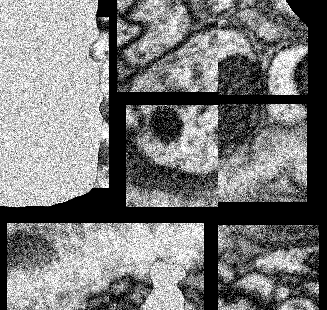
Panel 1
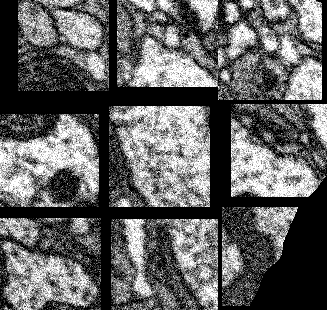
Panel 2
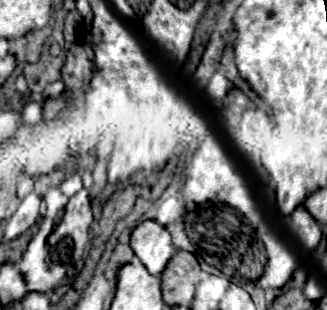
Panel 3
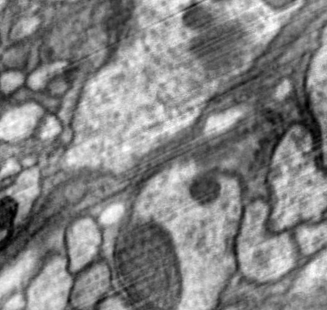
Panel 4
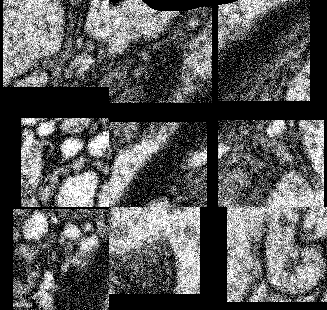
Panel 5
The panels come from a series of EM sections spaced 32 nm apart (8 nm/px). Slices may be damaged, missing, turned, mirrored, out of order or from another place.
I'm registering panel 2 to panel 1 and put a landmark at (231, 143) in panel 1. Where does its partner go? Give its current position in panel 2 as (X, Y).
(61, 64)

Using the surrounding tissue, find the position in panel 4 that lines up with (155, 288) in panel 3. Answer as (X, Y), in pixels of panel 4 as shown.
(67, 283)

